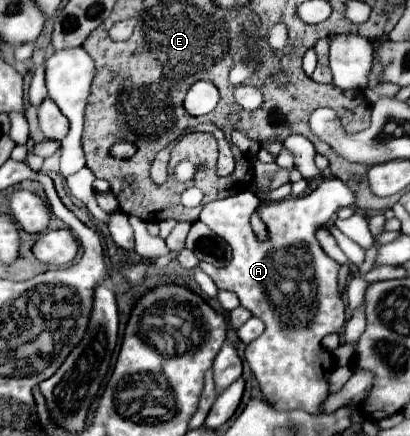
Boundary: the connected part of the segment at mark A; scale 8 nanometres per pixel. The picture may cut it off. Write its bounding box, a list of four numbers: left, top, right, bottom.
[200,179,354,415]

